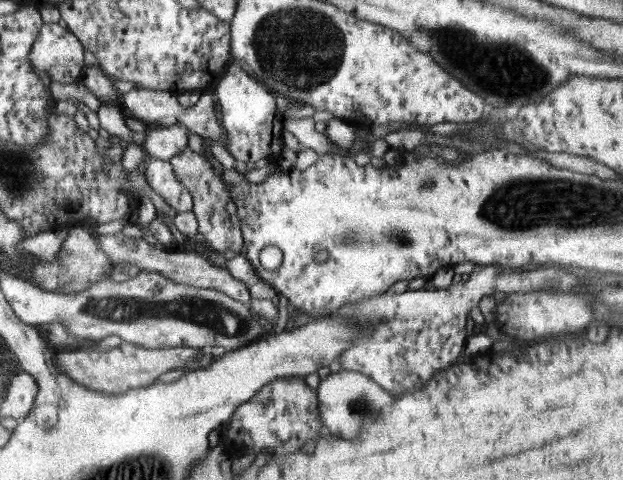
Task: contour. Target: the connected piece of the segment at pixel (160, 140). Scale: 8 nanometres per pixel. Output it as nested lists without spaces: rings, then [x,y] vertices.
[[[186,122],[160,126],[160,129],[150,131],[146,141],[140,146],[148,156],[169,161],[188,147],[189,130]]]

